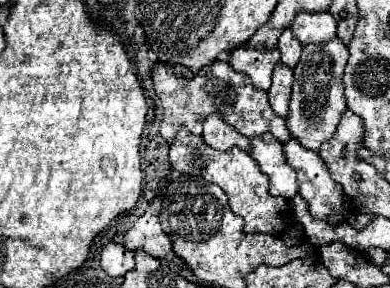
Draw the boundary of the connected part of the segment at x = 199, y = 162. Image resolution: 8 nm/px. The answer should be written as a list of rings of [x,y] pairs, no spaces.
[[[182,127],[170,145],[170,165],[174,171],[204,177],[206,181],[222,187],[222,191],[228,195],[230,209],[236,215],[244,217],[244,233],[284,233],[288,225],[288,201],[284,197],[270,195],[268,177],[260,171],[258,163],[254,163],[254,159],[246,151],[238,147],[216,151],[206,145],[202,137],[196,137],[186,127]]]

